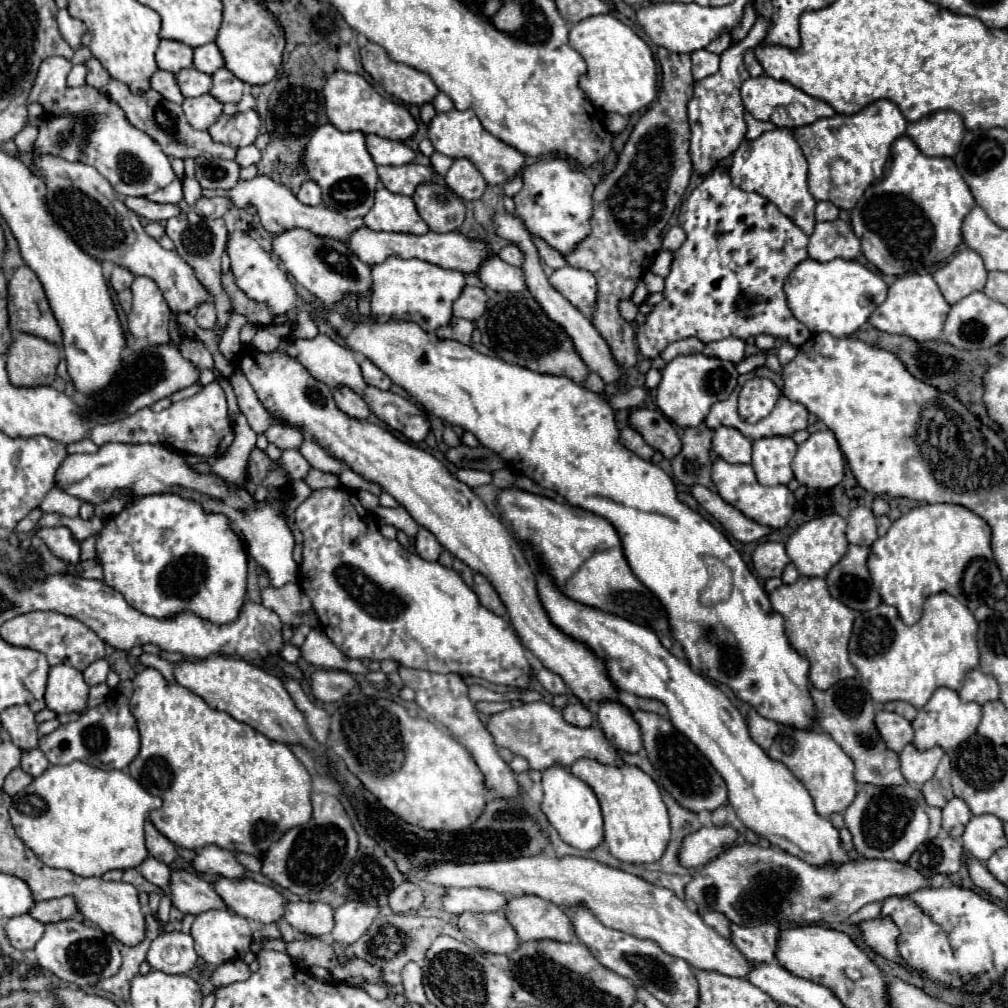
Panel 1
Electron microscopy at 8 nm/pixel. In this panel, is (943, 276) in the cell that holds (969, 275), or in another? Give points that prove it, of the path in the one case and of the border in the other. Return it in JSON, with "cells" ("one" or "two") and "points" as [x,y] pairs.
{"cells":"one","points":[[958,275]]}

